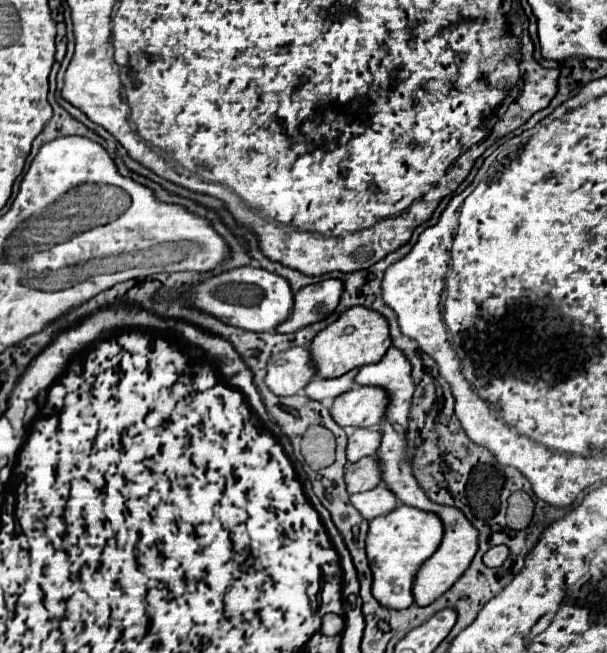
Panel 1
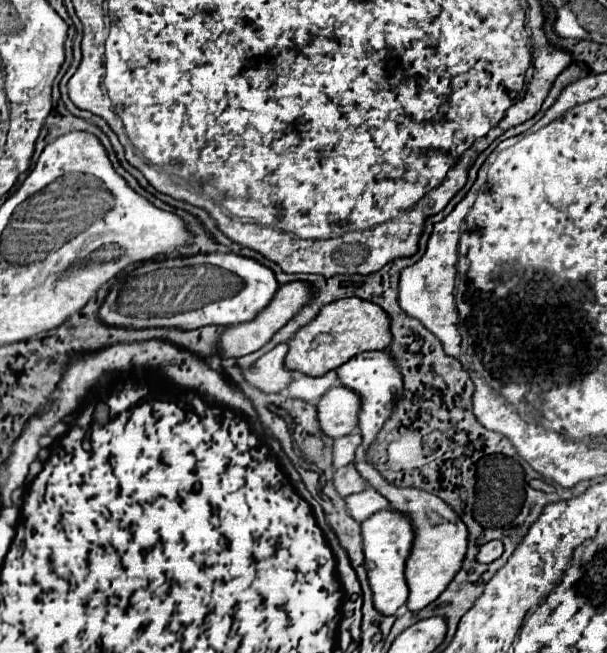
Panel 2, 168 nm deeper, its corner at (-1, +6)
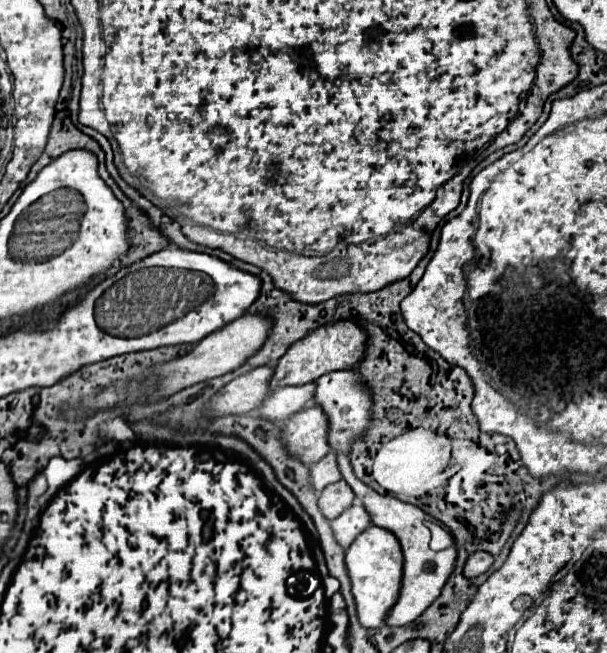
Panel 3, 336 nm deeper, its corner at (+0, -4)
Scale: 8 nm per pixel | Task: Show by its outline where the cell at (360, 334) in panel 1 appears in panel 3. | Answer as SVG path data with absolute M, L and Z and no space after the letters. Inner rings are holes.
M352 320L330 322L322 324L312 334L306 334L302 340L294 342L288 352L278 360L274 376L272 376L272 390L282 386L304 386L316 382L320 374L334 372L334 370L352 370L360 358L364 358L364 350L368 344L368 332Z

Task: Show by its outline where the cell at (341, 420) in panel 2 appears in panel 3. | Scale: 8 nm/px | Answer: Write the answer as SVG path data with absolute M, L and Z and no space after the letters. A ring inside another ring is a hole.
M320 406L306 408L294 414L284 426L284 442L290 454L296 454L304 464L314 464L330 452L328 446L328 416Z

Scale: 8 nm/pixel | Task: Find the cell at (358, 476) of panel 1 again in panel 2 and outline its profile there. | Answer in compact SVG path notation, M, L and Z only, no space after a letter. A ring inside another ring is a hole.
M353 464L345 466L345 468L337 468L333 474L333 486L337 490L337 494L341 498L347 498L349 494L357 494L365 488L365 480L361 480L361 476L357 476Z

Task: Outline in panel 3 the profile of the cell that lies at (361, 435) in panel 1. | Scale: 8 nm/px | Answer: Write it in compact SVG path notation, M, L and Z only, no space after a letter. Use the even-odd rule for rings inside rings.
M330 450L320 462L316 462L316 466L310 468L310 474L312 474L312 486L316 490L322 490L328 484L340 480L340 470L336 470L336 452Z

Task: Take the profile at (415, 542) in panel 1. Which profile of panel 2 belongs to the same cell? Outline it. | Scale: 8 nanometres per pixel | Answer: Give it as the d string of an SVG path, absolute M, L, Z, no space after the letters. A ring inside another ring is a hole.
M381 510L369 516L361 524L363 536L363 554L365 554L365 570L369 578L369 586L373 592L373 606L379 614L391 616L399 606L407 602L407 582L405 582L405 560L411 552L413 544L413 526L405 514L393 510Z

